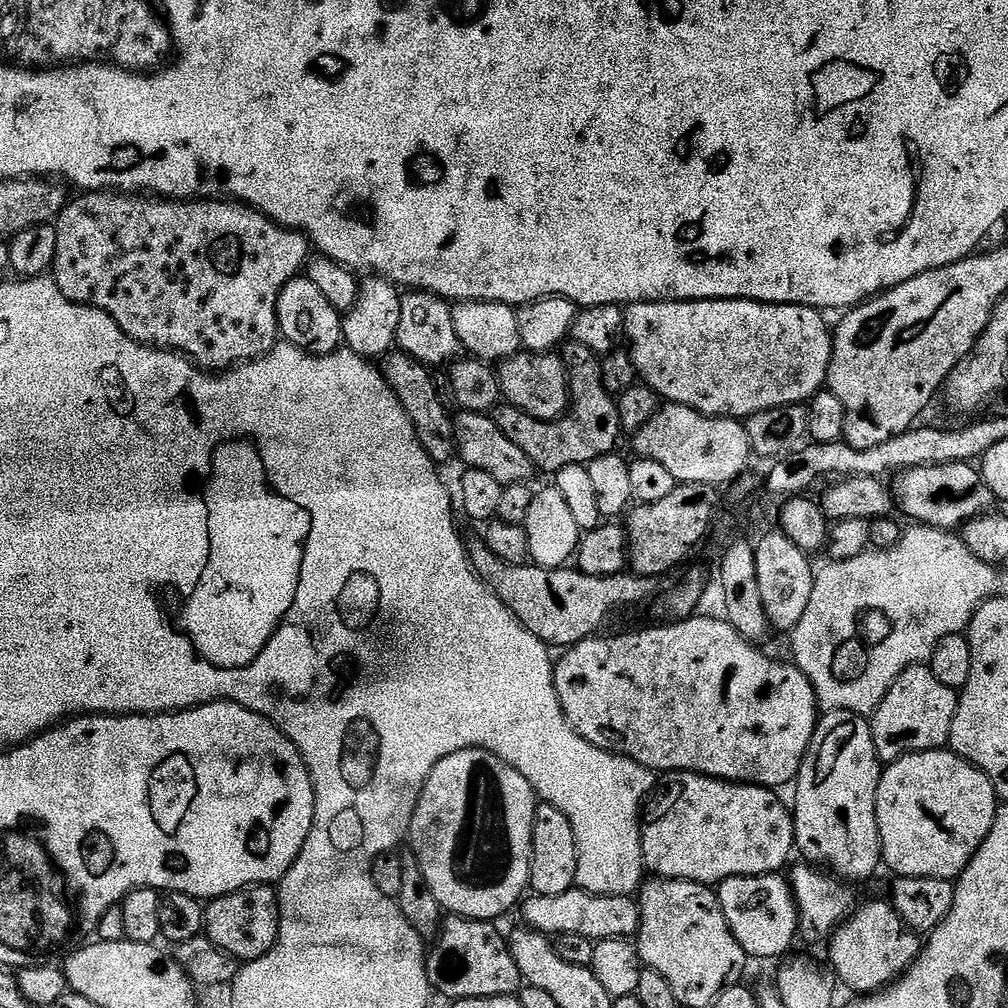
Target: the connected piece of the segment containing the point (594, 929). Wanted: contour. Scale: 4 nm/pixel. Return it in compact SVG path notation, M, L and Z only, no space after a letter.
M577 886L566 894L529 895L523 901L523 923L543 936L555 938L562 934L579 934L581 938L622 940L635 937L640 930L640 906L632 896L594 896Z

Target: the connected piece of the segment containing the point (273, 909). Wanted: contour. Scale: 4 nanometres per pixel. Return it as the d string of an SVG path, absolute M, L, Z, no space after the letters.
M257 884L215 897L204 914L204 932L227 956L238 962L262 958L273 948L280 929L280 898L275 887Z

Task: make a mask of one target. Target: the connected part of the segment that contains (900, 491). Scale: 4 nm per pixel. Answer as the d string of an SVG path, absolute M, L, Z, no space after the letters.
M947 464L907 468L895 477L894 500L917 525L926 528L960 530L969 520L993 511L994 497L972 464Z

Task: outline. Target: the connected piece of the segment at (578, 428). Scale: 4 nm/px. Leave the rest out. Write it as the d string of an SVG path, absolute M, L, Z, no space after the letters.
M565 343L562 348L564 367L568 369L568 411L559 420L542 421L530 418L511 406L495 409L498 430L522 450L536 470L554 474L566 466L588 465L599 456L611 456L622 437L616 400L602 386L600 360L586 346Z

